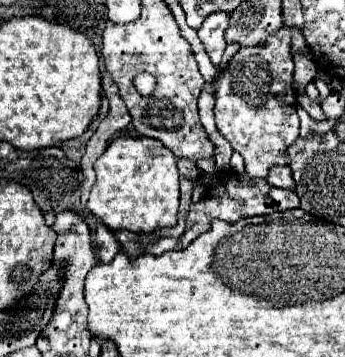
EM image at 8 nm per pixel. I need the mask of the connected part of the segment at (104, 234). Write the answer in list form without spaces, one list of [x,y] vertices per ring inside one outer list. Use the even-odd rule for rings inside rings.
[[[97,221],[97,225],[95,225],[95,243],[99,247],[99,259],[105,263],[111,261],[121,251],[115,235],[101,221]]]

